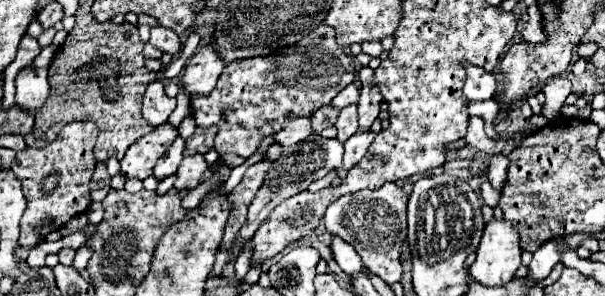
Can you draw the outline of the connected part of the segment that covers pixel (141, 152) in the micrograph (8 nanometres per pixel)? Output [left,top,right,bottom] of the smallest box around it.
[120,122,178,180]

